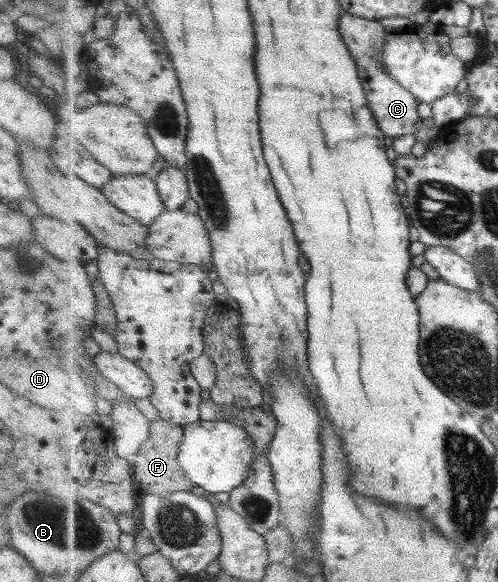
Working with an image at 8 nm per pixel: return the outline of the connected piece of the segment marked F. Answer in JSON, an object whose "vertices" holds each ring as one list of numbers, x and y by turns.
{"vertices":[[154,413,151,415,150,423,150,436,134,459,133,471,136,483,140,485,140,489,146,495,154,493,167,497,173,492,189,491,196,485,186,477,185,470,179,463,181,444,185,439,185,427,164,420]]}

